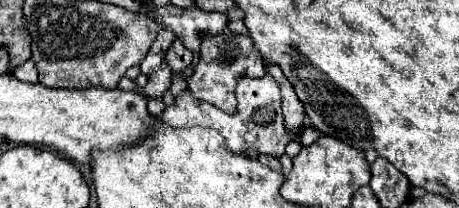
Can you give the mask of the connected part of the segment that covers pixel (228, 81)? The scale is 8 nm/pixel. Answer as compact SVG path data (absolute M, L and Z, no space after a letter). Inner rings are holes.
M215 34L215 36L205 36L201 42L199 58L193 68L193 76L187 80L187 90L197 98L215 104L217 108L225 112L235 112L235 84L243 76L263 76L267 72L263 58L259 56L257 48L251 44L249 36L243 34Z

